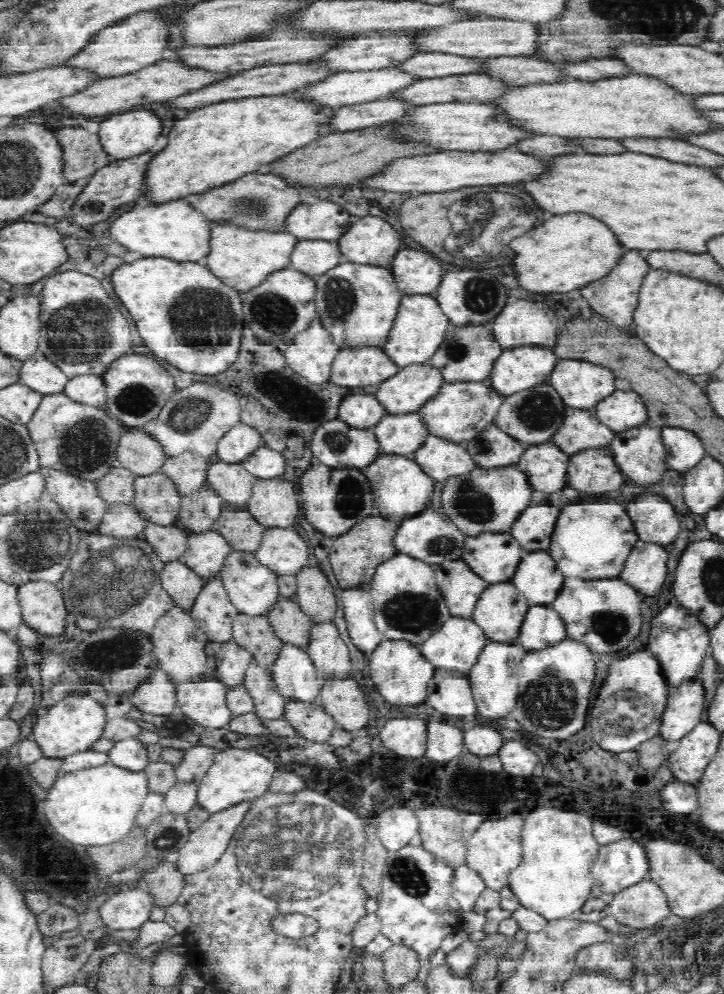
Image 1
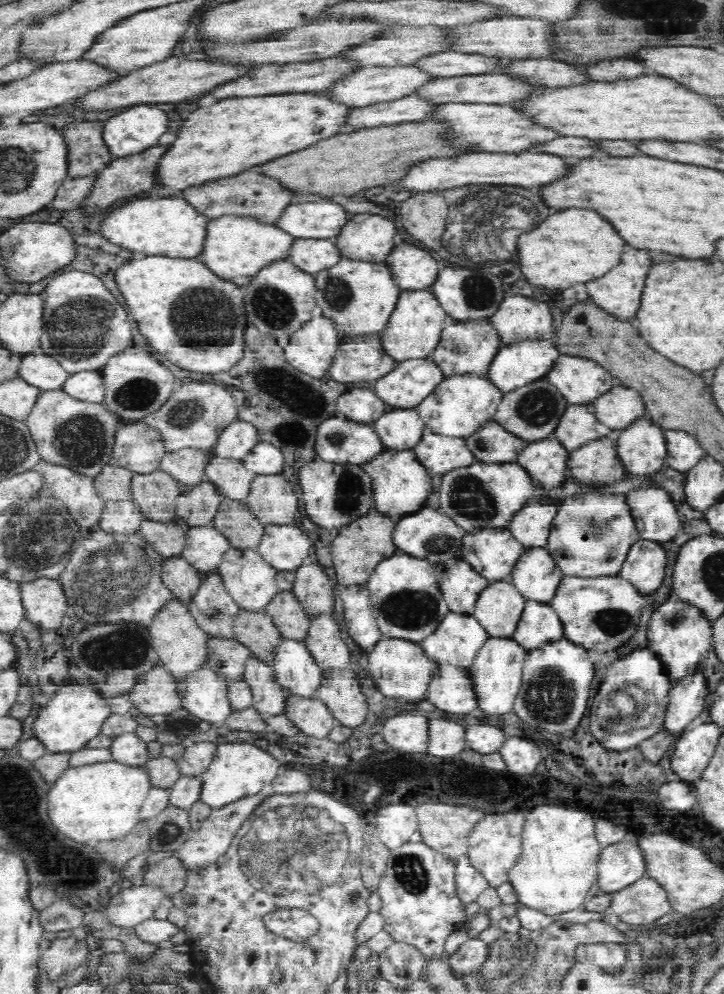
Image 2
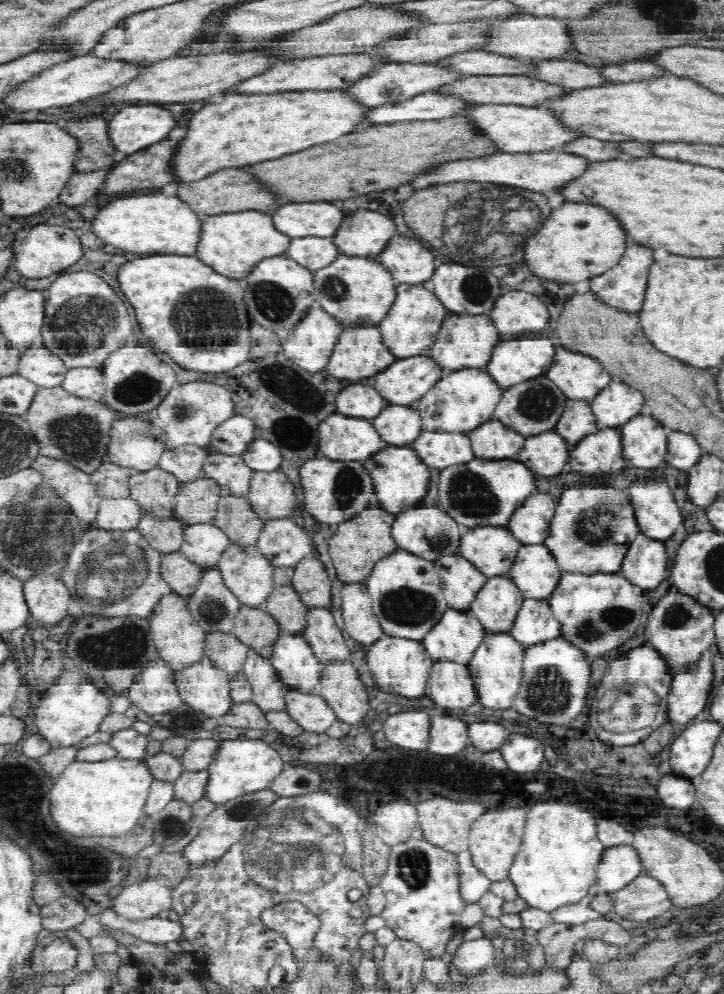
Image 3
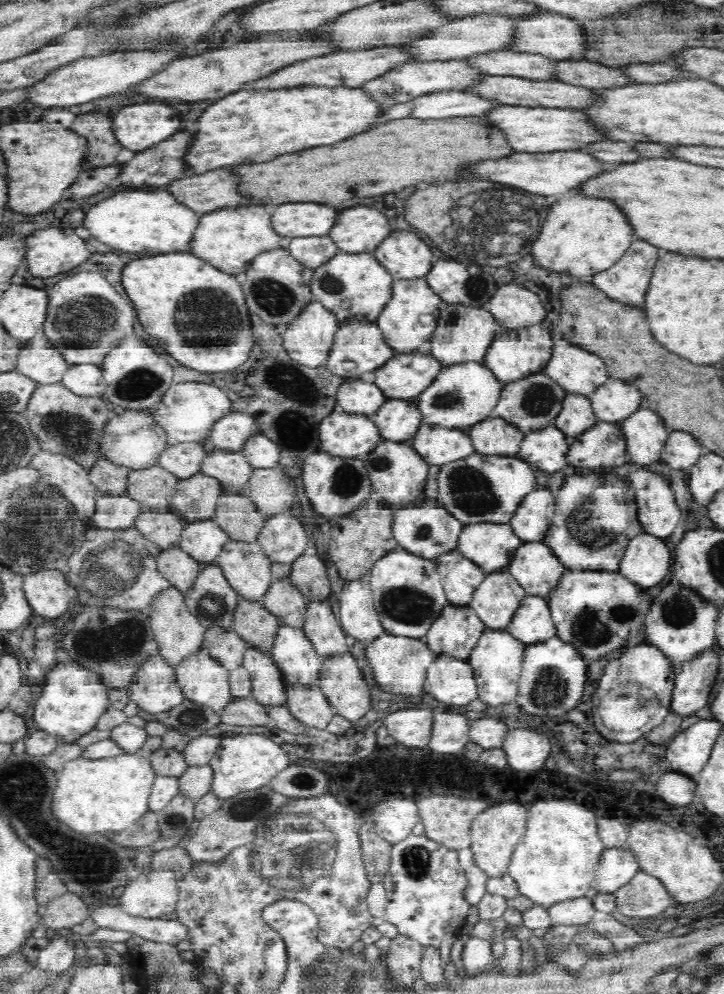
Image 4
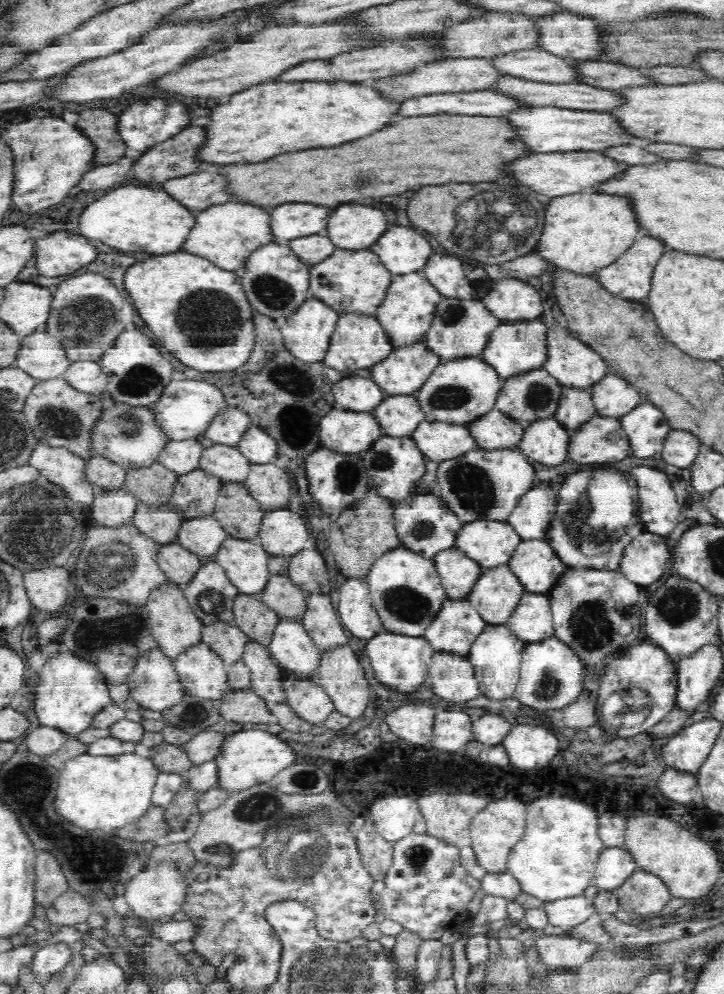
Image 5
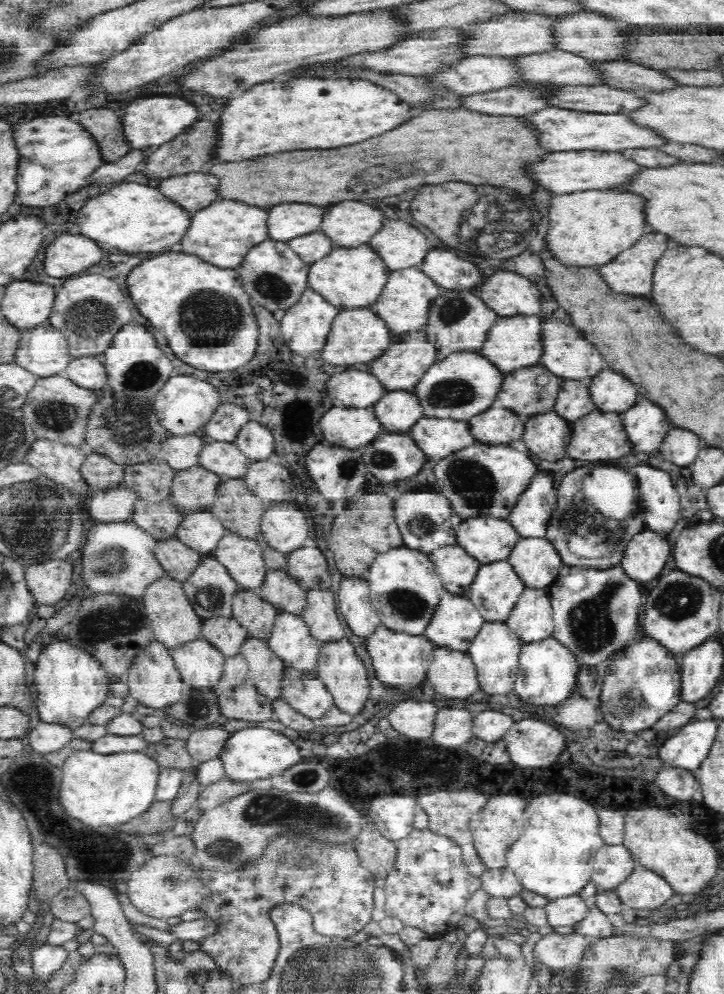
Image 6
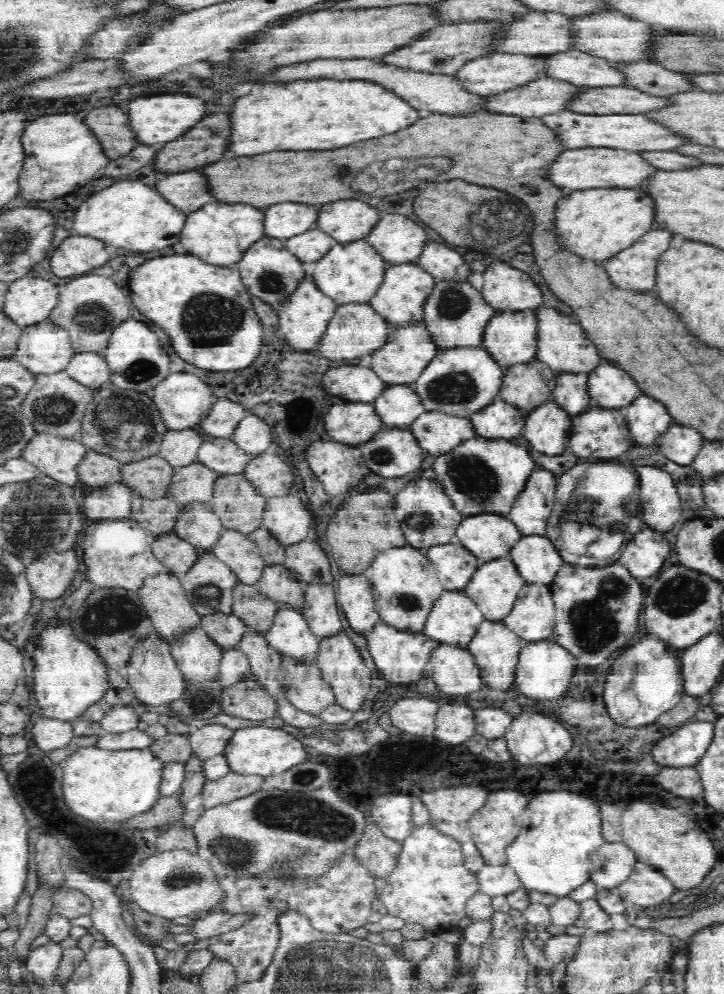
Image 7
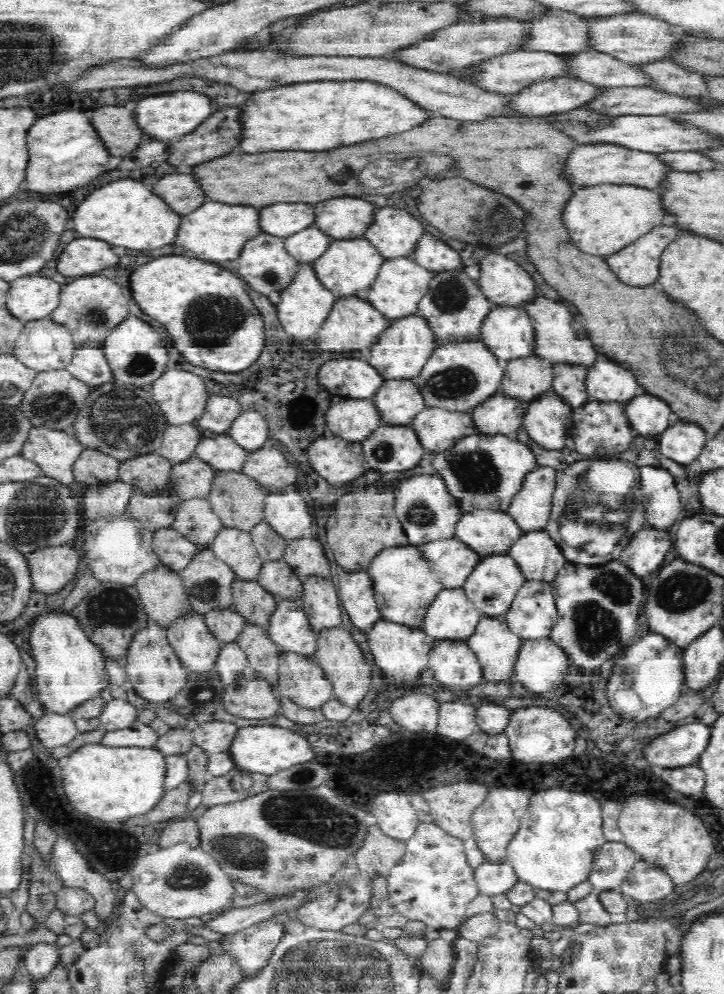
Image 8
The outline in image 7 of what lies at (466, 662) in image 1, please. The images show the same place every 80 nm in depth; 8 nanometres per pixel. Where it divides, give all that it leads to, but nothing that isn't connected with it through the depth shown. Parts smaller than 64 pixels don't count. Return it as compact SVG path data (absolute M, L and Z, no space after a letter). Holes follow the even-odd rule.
M444 590L430 609L423 633L440 643L456 646L468 647L485 619L464 590Z

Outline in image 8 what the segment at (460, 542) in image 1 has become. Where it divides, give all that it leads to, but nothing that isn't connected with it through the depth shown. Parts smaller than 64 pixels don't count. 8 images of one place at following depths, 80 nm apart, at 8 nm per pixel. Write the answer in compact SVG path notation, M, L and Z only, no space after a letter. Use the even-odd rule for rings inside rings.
M421 474L410 476L408 480L396 486L396 516L404 527L411 544L420 546L436 538L455 536L455 526L460 520L462 511L459 502L450 494L446 481L439 474Z

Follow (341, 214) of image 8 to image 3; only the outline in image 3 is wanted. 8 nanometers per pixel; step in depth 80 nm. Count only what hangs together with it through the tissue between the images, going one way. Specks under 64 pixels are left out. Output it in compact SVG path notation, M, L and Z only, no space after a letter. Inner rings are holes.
M346 206L340 226L337 226L332 237L340 253L376 258L388 239L396 234L394 221L378 208L356 208L350 212Z

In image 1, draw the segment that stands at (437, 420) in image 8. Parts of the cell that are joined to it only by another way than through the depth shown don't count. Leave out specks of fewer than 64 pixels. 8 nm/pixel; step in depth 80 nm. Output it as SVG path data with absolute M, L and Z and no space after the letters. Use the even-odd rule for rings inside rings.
M426 434L420 448L412 453L413 460L435 481L442 481L452 474L472 470L477 464L461 442Z

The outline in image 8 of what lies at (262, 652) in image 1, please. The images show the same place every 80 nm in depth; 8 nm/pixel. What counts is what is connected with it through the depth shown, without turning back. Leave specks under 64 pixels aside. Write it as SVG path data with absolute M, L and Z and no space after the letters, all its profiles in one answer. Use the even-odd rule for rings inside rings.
M237 577L234 578L234 582L231 584L231 599L232 607L242 614L248 623L266 627L269 626L269 620L278 601L278 597L267 588L264 588L257 579L244 580Z

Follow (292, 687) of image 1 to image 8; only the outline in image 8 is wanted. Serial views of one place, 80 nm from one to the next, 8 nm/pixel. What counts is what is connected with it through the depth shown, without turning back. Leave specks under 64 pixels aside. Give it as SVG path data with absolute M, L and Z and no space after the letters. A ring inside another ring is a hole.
M278 598L269 620L269 637L283 650L312 655L317 639L316 629L301 605L301 600Z

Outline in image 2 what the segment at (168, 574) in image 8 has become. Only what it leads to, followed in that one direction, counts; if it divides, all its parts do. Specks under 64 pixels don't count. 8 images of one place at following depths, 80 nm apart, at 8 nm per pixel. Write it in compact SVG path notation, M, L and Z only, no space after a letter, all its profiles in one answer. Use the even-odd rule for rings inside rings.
M170 598L168 602L164 602L164 606L161 606L148 627L153 638L154 651L158 653L163 665L176 678L190 670L196 670L204 664L204 660L207 658L207 640L210 635L197 625L186 602L182 602L178 598Z

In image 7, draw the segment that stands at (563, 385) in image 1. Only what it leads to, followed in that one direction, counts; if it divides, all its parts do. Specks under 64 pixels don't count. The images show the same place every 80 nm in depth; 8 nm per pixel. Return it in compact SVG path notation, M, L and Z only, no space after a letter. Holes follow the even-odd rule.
M544 303L534 307L536 318L537 350L536 358L548 363L548 366L560 370L583 371L589 373L594 370L602 355L597 347L587 338L580 322L573 315L566 315L558 312L556 308L544 306Z

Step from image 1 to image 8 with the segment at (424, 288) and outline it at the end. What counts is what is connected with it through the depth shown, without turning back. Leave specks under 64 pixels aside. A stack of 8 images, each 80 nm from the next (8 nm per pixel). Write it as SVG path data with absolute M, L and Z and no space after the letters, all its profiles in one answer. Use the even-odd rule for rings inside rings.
M375 206L372 222L364 236L385 258L411 256L418 238L424 234L422 224L410 212L396 206Z

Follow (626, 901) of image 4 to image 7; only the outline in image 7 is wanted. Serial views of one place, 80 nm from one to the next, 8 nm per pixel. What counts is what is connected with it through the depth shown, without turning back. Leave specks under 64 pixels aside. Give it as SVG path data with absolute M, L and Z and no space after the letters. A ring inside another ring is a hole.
M637 861L634 872L617 887L617 890L625 900L646 910L677 892L664 873L642 861Z

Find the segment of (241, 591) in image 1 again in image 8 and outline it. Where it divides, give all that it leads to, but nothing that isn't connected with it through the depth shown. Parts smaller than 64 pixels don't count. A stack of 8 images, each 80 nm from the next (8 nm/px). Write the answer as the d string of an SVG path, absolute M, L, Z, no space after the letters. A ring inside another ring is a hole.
M223 526L214 536L210 547L220 560L233 568L237 578L257 578L263 560L259 557L249 532Z

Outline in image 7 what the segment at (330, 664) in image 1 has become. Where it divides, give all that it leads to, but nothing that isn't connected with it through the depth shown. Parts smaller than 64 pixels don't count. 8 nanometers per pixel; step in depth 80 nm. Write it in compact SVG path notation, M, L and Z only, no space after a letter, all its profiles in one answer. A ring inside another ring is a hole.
M312 582L305 584L304 603L302 604L301 612L304 619L307 620L310 630L318 637L325 635L336 634L341 630L340 616L341 611L339 602L336 601L336 590L330 582Z

